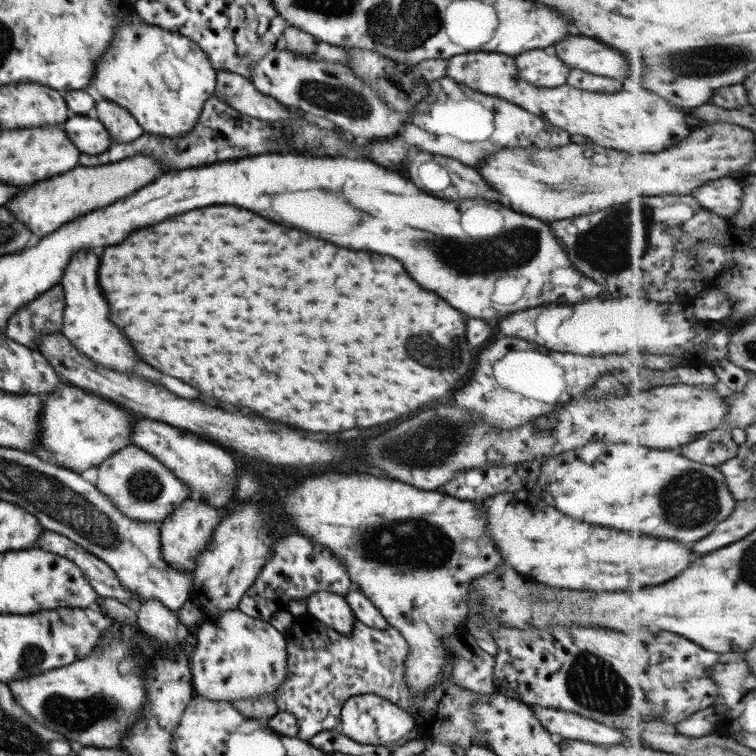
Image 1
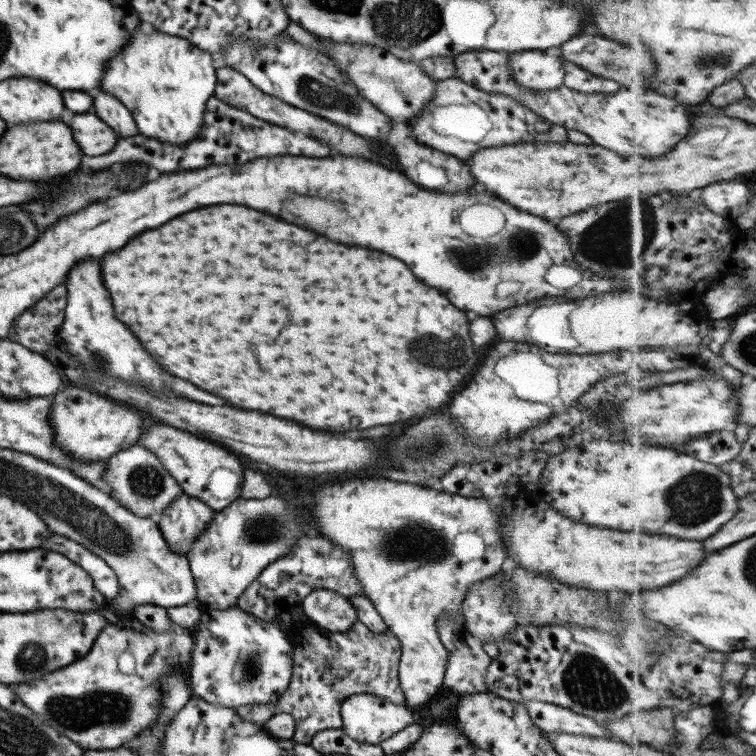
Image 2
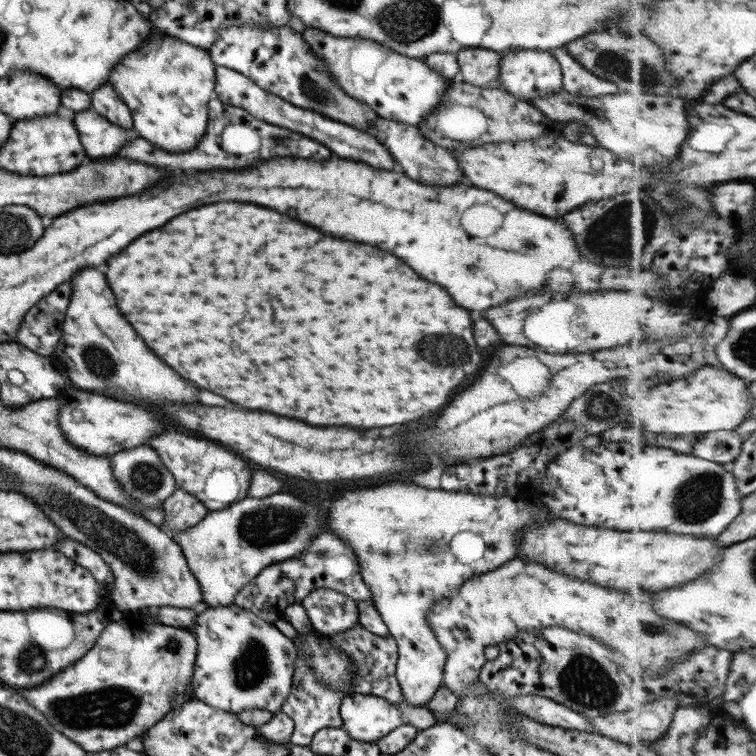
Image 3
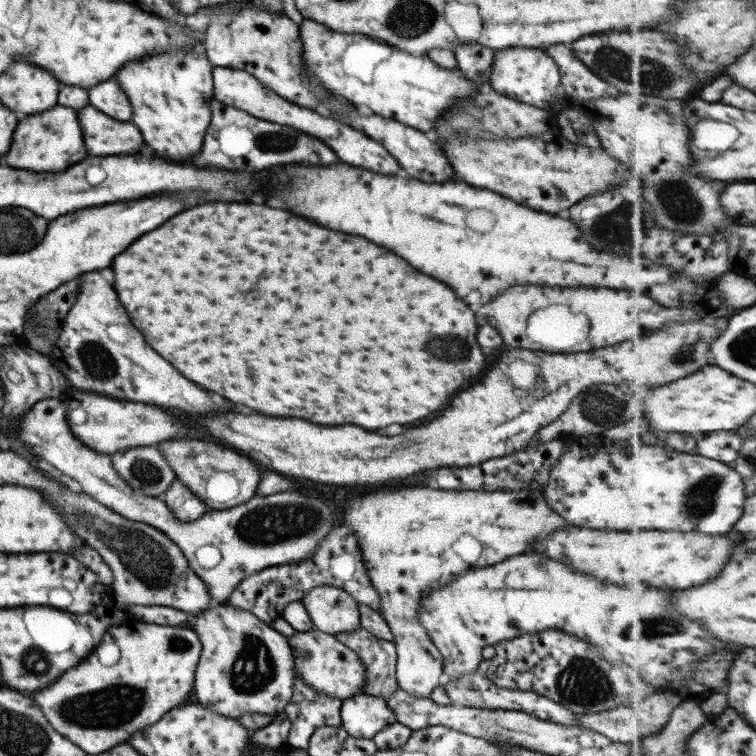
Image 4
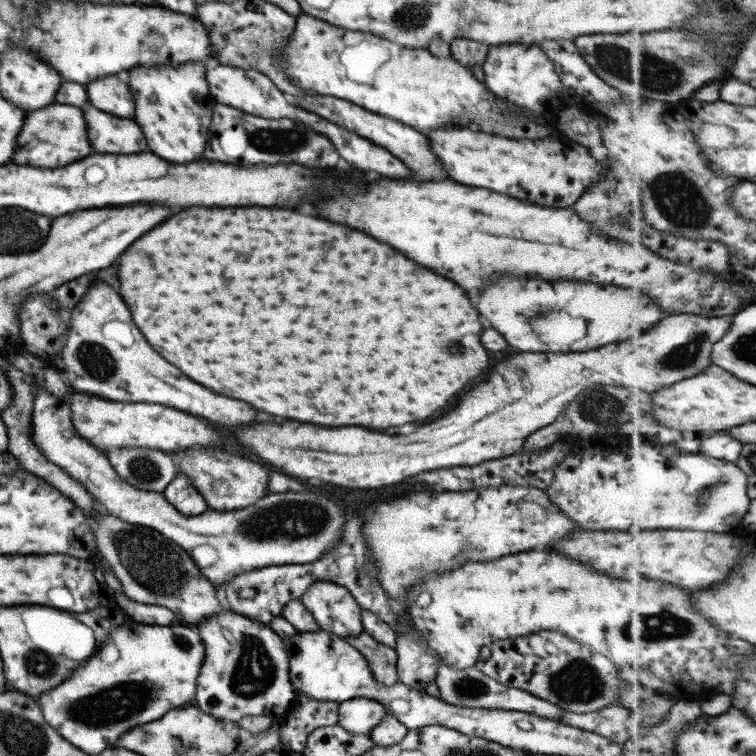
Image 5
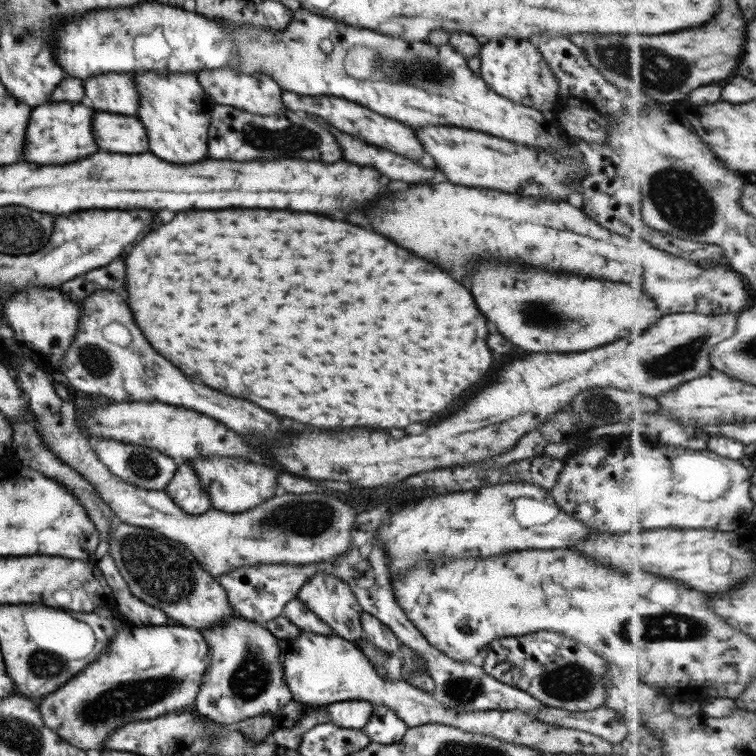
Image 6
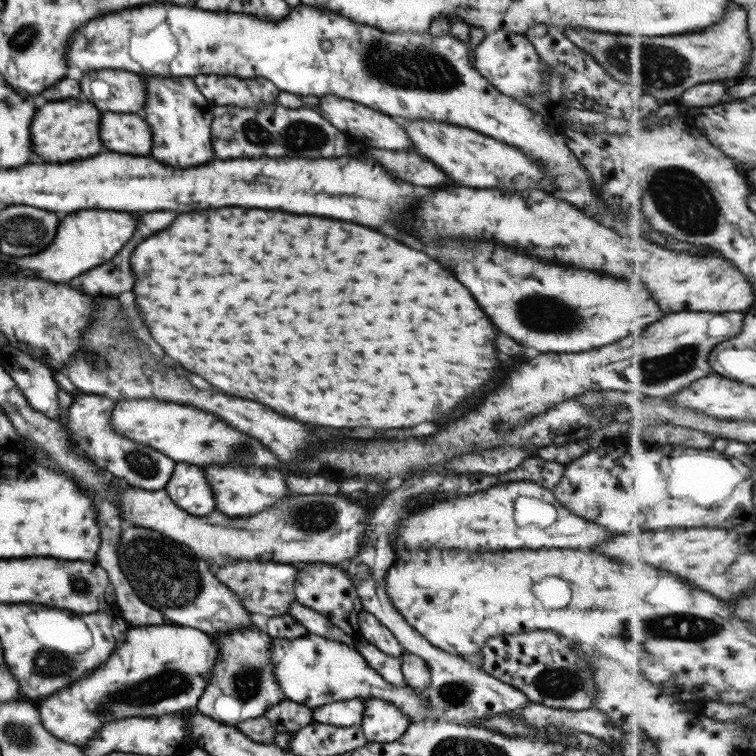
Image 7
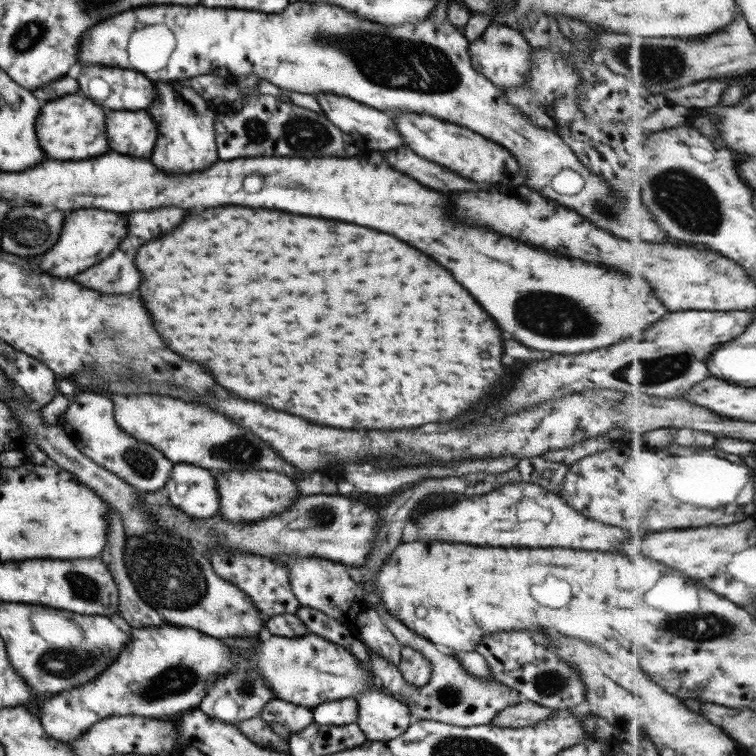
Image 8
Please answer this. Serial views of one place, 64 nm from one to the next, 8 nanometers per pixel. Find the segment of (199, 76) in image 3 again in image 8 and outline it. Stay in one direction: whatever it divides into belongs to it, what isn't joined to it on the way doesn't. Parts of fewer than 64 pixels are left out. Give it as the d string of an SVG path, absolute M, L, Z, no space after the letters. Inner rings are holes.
M185 80L153 81L155 96L147 108L157 126L157 140L151 152L151 162L169 174L185 174L211 166L217 160L213 144L213 112L208 111L205 99L200 93L192 91Z

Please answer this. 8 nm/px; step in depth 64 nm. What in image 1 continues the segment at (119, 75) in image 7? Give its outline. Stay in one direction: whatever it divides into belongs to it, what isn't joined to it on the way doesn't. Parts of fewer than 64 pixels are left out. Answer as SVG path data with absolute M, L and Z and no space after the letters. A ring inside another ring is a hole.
M101 100L95 104L97 120L107 128L111 142L131 142L139 138L141 126L127 114L125 108L119 108L118 104L110 100Z

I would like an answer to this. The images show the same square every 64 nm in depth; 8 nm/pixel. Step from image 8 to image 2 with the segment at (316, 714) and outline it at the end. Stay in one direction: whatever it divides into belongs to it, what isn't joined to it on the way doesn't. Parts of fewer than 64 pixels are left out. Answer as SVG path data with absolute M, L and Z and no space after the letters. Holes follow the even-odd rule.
M351 695L340 704L340 729L353 740L379 745L387 737L414 722L411 710L375 695Z

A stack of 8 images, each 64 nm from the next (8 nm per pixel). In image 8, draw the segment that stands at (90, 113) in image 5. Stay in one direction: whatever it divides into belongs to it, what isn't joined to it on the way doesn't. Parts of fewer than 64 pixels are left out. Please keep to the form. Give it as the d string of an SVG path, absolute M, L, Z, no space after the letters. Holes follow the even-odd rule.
M107 112L105 114L105 136L109 146L119 154L149 156L155 144L157 128L149 114L137 112Z

